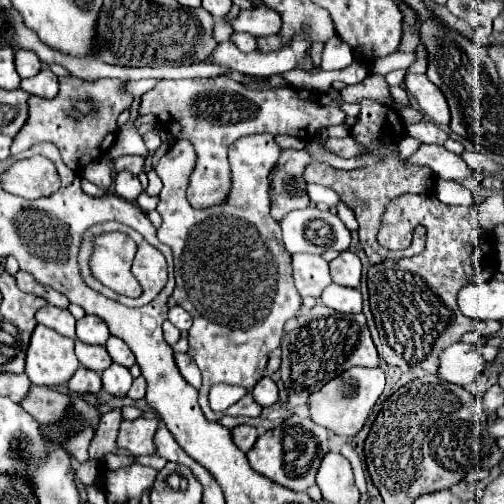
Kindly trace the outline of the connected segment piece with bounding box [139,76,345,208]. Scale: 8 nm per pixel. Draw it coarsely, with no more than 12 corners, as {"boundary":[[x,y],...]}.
{"boundary":[[229,76],[159,80],[141,96],[197,152],[187,200],[223,202],[227,148],[257,132],[315,138],[337,104]]}

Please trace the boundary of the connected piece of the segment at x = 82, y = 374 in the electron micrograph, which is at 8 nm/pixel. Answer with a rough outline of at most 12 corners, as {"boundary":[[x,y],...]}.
{"boundary":[[81,366],[69,380],[75,394],[97,394],[101,376]]}

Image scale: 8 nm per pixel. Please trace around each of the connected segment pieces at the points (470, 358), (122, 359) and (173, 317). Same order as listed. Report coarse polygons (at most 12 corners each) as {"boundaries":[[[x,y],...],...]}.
{"boundaries":[[[457,342],[441,352],[439,378],[469,386],[485,360]],[[111,336],[105,348],[115,364],[131,368],[133,352],[121,338]],[[181,308],[169,310],[169,320],[179,330],[191,328],[191,316]]]}

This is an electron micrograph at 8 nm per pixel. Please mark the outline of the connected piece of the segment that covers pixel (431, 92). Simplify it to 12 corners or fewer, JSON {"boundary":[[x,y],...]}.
{"boundary":[[407,74],[405,86],[427,118],[449,125],[449,104],[425,74]]}

